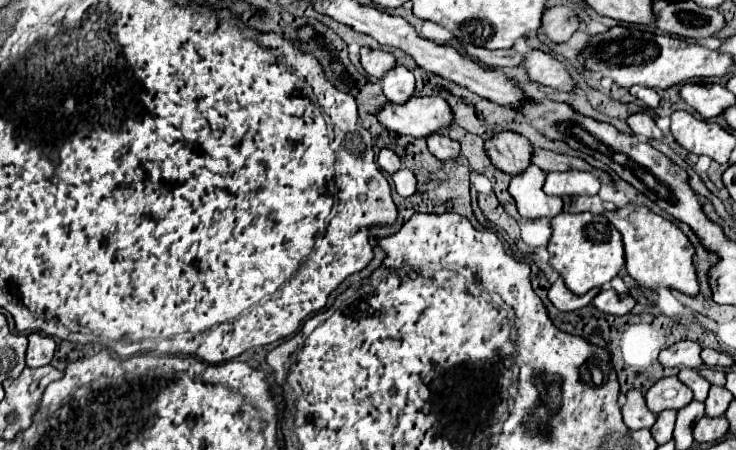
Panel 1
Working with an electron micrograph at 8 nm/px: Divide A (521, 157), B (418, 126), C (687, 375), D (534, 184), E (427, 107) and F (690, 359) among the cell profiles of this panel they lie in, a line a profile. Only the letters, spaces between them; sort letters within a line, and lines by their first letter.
A
B E
C
D
F

